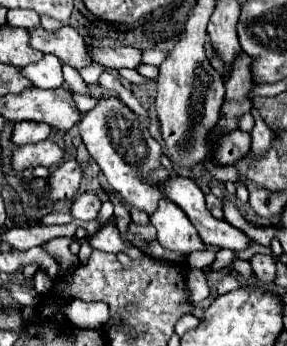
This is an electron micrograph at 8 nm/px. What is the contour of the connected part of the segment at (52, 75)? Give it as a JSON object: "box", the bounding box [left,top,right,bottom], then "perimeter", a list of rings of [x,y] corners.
{"box":[21,55,63,89],"perimeter":[[[45,55],[41,61],[23,67],[21,75],[25,75],[37,89],[57,89],[63,83],[61,61],[55,55]]]}

